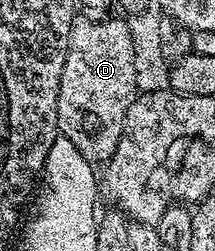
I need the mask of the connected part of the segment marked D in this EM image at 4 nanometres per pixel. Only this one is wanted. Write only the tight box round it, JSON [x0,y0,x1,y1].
[56,19,137,162]

